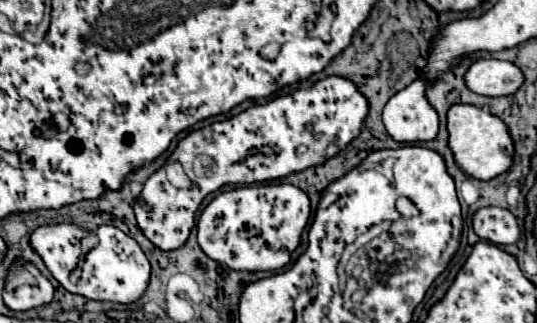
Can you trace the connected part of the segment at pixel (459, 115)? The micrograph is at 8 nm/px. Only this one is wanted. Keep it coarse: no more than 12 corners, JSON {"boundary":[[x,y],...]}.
{"boundary":[[455,104],[449,148],[467,176],[511,168],[509,128],[485,108]]}

